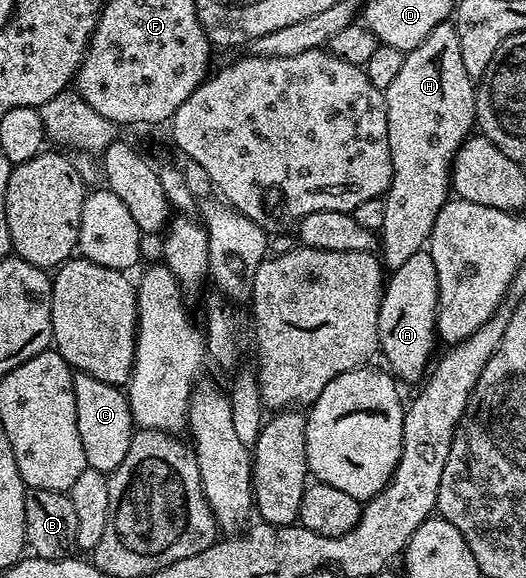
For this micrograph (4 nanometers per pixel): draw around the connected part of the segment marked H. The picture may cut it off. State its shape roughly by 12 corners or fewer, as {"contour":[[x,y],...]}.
{"contour":[[446,21],[385,92],[388,271],[428,245],[475,88]]}

